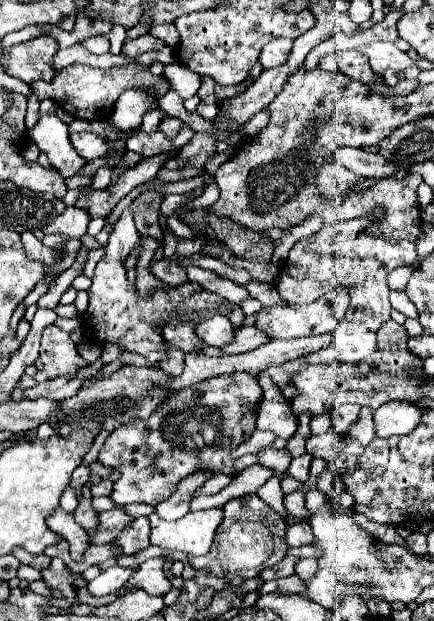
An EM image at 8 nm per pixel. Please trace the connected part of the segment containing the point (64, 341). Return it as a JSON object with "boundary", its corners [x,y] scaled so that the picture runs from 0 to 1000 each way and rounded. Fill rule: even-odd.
{"boundary":[[[115,523],[99,531],[94,544],[94,567],[81,580],[81,593],[104,599],[113,612],[131,605],[177,602],[182,593],[196,593],[200,583],[187,576],[177,554],[161,544],[161,538],[129,523]]]}

